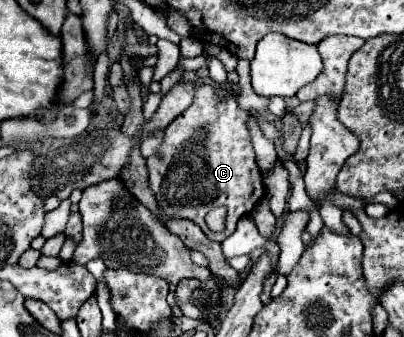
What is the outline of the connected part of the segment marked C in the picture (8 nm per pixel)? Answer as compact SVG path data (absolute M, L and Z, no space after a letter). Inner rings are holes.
M202 84L192 106L164 130L164 142L158 156L148 158L150 188L164 214L196 222L206 238L214 242L228 238L234 232L236 222L252 212L256 202L264 196L262 174L256 166L252 136L246 126L250 114L238 106L228 90L222 92L226 92L224 100L218 98L218 84ZM212 206L228 208L228 220L222 232L208 230L204 222L206 212Z

